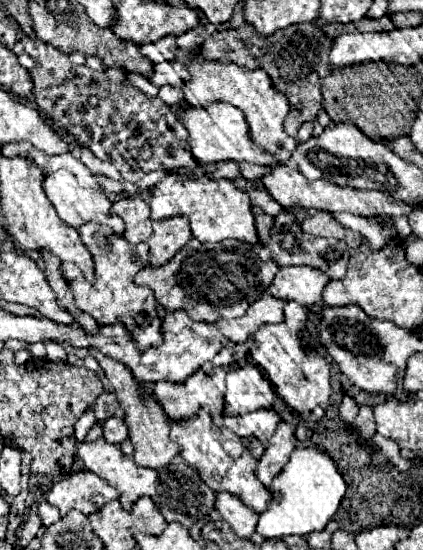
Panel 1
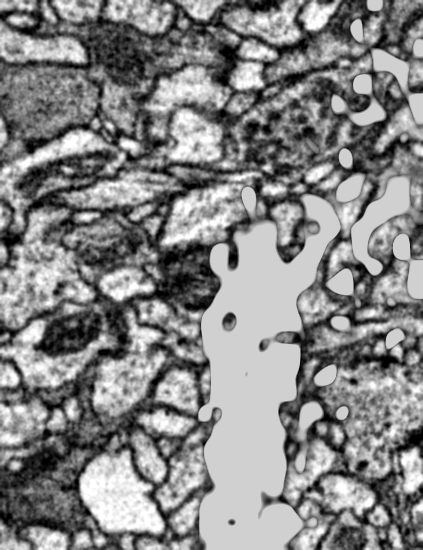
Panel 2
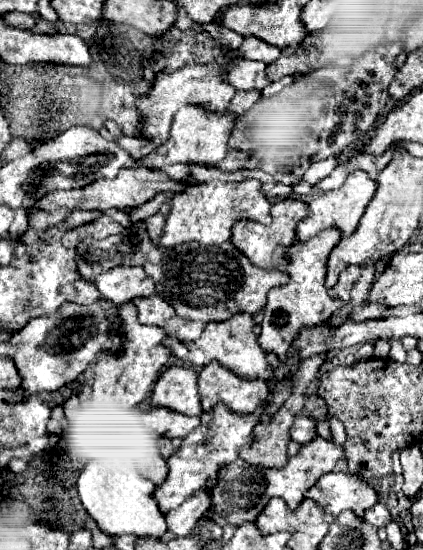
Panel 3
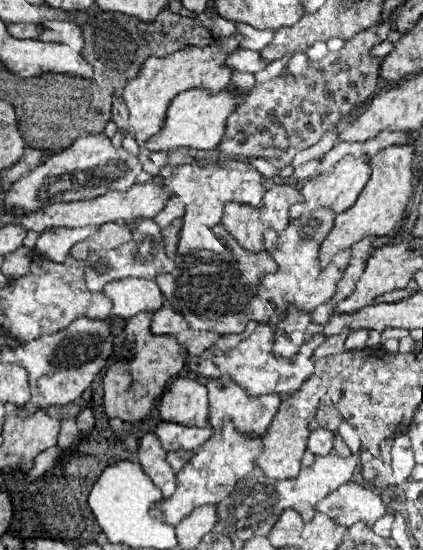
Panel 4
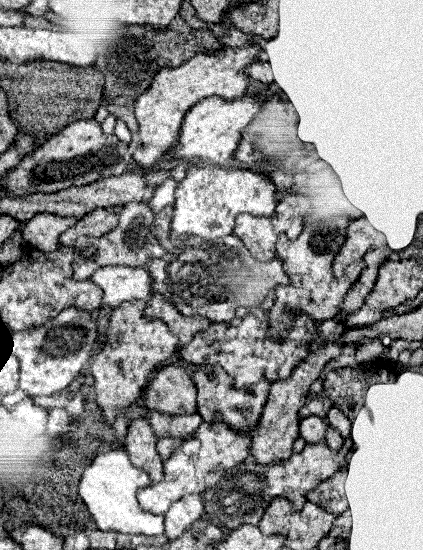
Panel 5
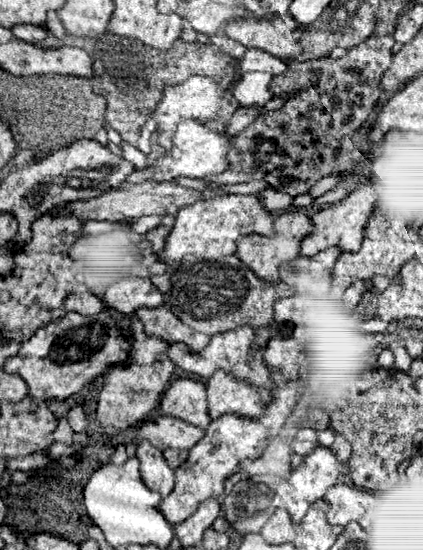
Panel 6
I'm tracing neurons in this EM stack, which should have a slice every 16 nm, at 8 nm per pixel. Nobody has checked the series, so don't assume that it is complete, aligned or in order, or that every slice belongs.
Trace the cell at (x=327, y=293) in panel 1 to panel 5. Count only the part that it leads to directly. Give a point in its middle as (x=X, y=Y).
(x=35, y=291)

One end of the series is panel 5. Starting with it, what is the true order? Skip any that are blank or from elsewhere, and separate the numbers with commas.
5, 4, 1, 3, 2, 6

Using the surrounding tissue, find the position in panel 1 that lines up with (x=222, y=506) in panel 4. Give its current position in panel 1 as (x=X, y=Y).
(x=211, y=494)

